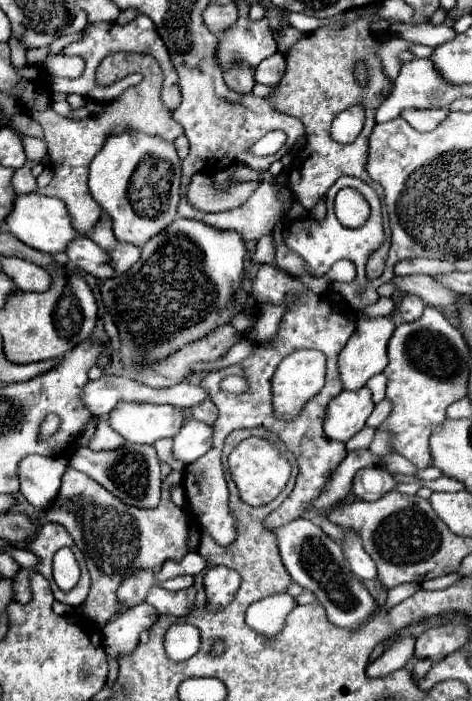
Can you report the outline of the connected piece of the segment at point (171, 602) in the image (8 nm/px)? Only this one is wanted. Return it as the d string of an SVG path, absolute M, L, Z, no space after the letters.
M151 587L149 595L147 595L147 603L153 605L157 609L157 613L165 613L165 615L189 615L191 609L193 609L193 597L195 597L195 589L189 587L189 589L183 589L183 591L177 591L177 593L171 593L171 591L165 591L163 587Z

